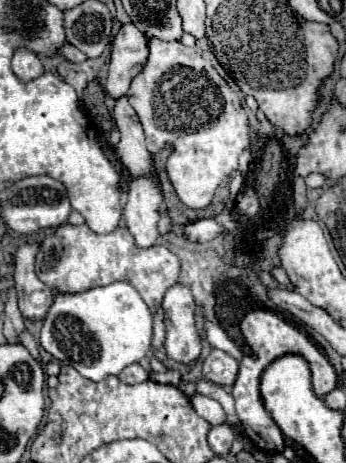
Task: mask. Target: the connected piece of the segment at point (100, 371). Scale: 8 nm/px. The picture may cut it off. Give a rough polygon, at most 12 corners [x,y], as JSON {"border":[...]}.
{"border":[[130,283],[56,295],[40,345],[102,381],[150,353]]}

